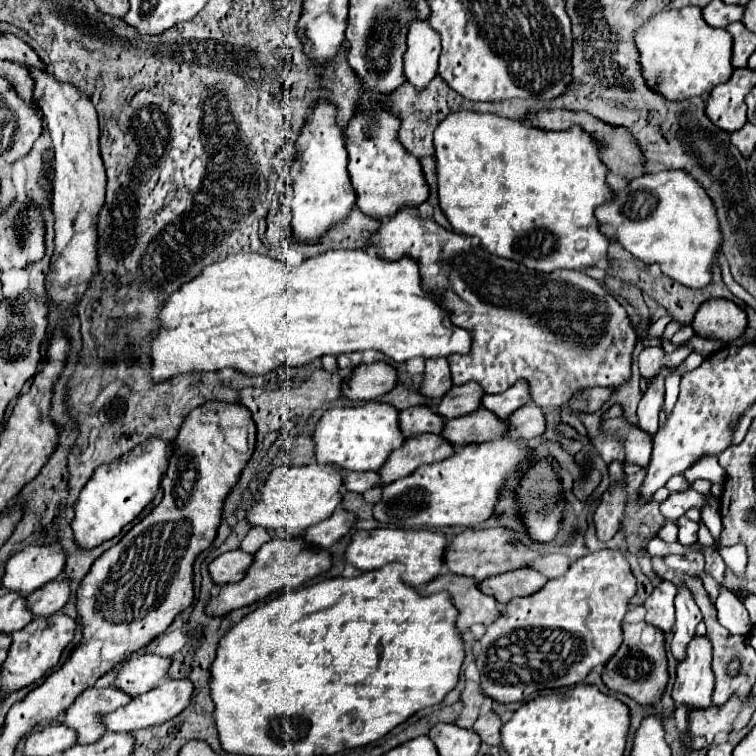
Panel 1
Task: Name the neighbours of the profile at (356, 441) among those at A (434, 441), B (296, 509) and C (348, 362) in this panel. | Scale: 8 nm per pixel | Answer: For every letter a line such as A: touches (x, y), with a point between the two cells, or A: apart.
A: touches (393, 453)
B: touches (329, 463)
C: apart

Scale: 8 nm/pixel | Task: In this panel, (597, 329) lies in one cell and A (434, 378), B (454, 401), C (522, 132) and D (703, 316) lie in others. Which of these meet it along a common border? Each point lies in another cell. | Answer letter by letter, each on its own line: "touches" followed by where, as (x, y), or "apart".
A: touches (450, 370)
B: touches (472, 380)
C: touches (526, 265)
D: apart

